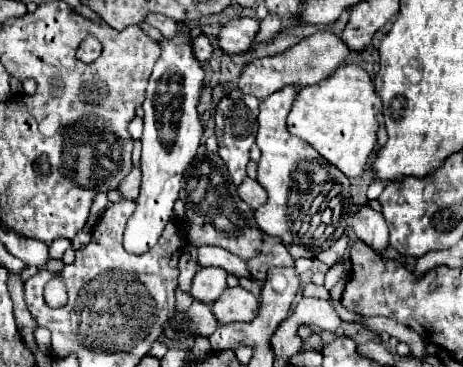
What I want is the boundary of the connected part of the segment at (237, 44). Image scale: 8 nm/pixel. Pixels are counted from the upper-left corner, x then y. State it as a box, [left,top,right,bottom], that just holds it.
[220,18,260,54]

